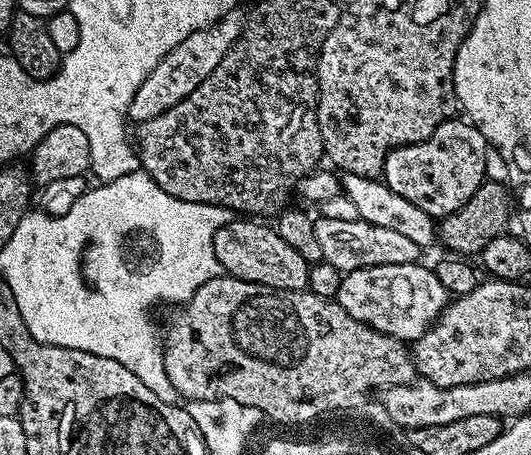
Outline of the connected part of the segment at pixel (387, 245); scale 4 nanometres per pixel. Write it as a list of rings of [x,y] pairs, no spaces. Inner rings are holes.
[[[319,215],[315,219],[316,238],[320,241],[320,254],[336,270],[344,274],[352,270],[360,270],[368,266],[400,266],[401,264],[419,263],[420,247],[397,231],[387,227],[370,225],[361,219],[343,222],[341,218],[324,218]]]

